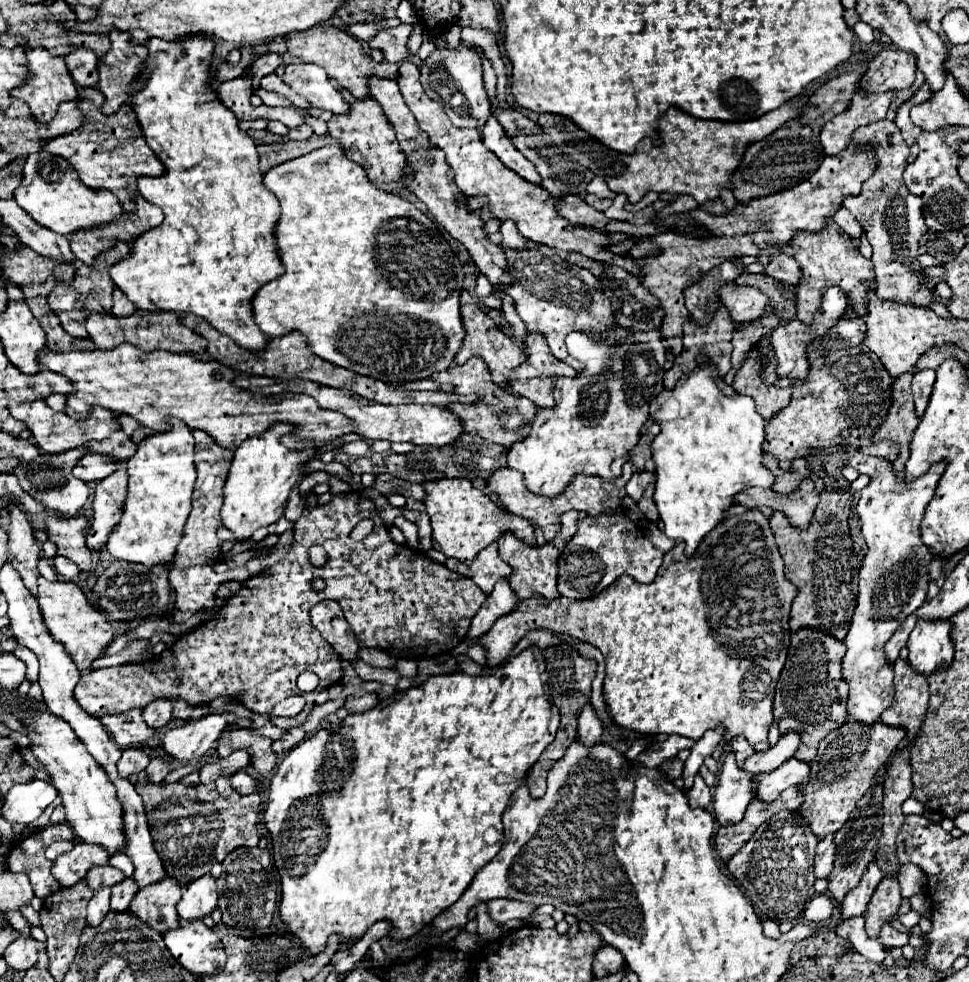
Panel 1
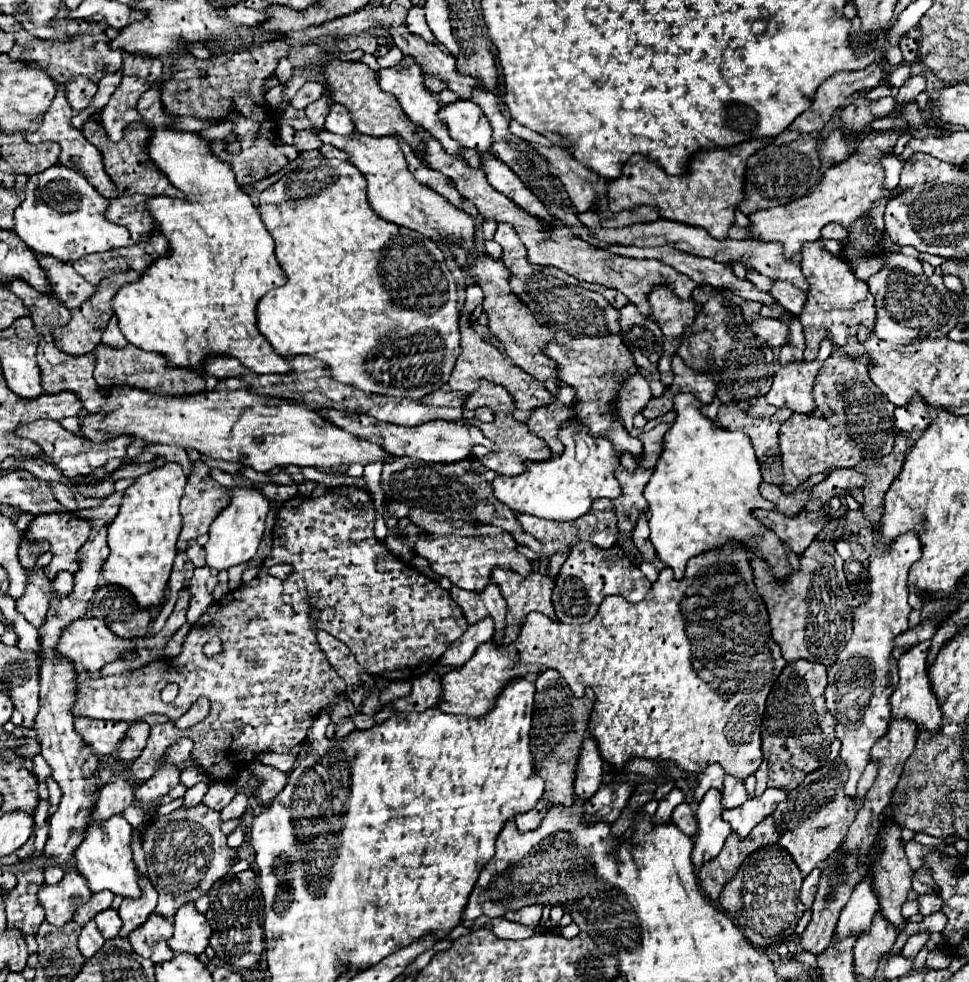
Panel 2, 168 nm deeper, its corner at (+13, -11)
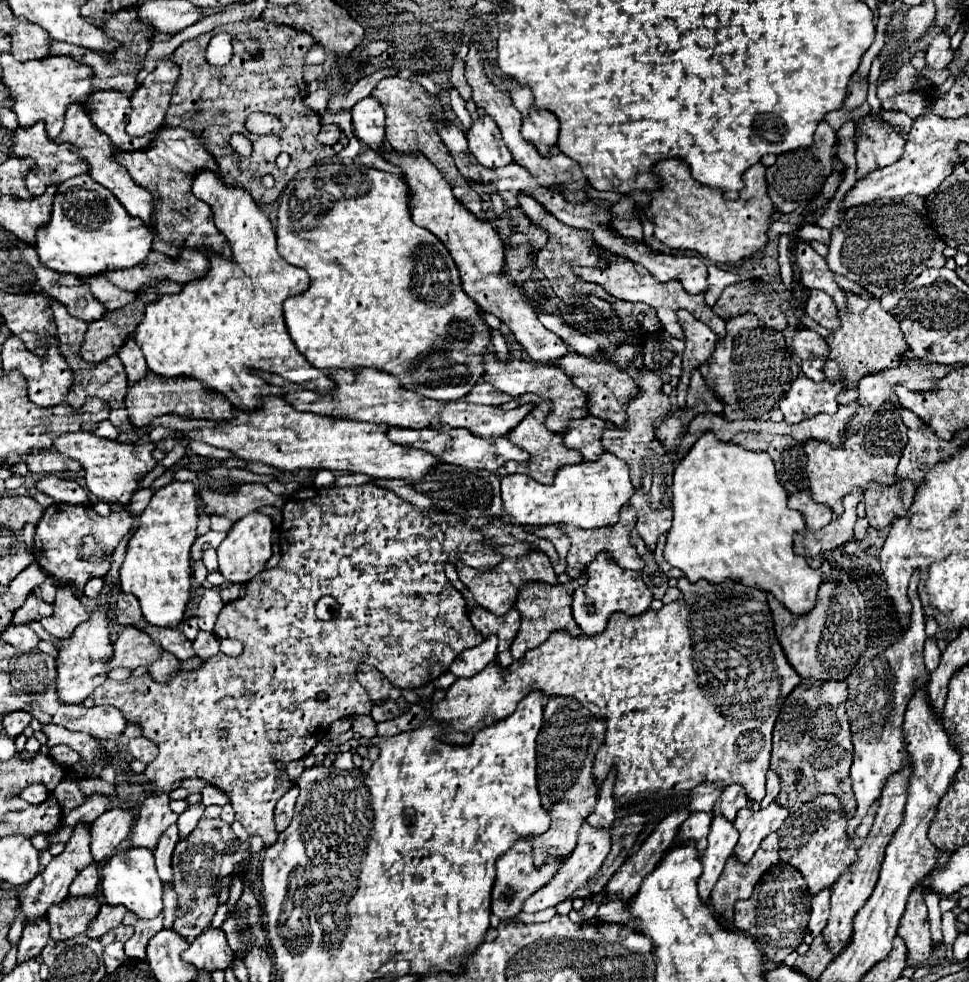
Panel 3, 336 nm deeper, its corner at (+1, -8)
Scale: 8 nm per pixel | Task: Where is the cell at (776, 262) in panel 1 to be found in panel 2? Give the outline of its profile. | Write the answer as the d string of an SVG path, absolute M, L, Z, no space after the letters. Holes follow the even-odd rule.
M774 282L770 294L794 316L802 314L802 308L806 304L806 292L798 290L796 286L790 286L790 282Z

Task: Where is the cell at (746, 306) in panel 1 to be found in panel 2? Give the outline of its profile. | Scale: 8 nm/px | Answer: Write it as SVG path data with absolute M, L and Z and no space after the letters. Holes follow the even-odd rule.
M756 318L752 324L748 324L750 332L754 332L758 338L766 340L770 346L784 346L790 342L790 330L788 324L780 320L768 320L768 318Z

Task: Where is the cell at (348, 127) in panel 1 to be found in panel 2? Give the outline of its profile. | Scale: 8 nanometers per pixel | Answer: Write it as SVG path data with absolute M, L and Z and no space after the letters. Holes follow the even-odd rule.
M328 132L328 144L332 144L338 150L344 150L348 154L348 160L366 176L368 202L378 216L382 216L384 220L394 222L398 226L416 230L422 236L426 236L438 244L446 246L452 242L452 244L462 246L466 252L474 254L474 222L472 222L472 218L464 210L456 208L444 196L434 192L432 188L420 184L412 176L396 138L370 138L360 132L354 132L348 136L336 136L336 134Z

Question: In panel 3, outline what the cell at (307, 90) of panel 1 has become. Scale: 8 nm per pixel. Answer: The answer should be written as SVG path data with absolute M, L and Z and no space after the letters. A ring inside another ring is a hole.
M366 97L362 101L358 101L352 107L352 129L354 135L368 145L374 151L386 149L386 141L384 141L384 109L382 105L372 97Z

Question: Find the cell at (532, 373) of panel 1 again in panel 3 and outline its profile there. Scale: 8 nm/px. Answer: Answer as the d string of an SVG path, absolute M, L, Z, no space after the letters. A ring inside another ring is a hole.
M588 415L586 419L574 419L574 423L570 423L566 431L562 431L562 439L566 447L580 451L586 461L594 461L600 455L600 451L604 451L600 437L602 429L606 427L610 427L606 421Z

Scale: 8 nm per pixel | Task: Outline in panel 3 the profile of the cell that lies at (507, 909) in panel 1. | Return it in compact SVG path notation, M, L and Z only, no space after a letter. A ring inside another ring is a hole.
M582 823L580 831L578 831L578 847L574 847L570 859L564 861L560 873L548 883L544 885L540 891L536 891L528 903L524 903L524 909L526 913L536 913L536 911L542 911L542 909L548 909L548 907L556 907L560 901L564 901L566 897L570 897L574 891L578 891L580 887L584 887L596 873L598 869L602 867L606 855L610 853L610 845L612 845L612 829L606 829L606 831L598 831L598 827L590 827L590 823Z

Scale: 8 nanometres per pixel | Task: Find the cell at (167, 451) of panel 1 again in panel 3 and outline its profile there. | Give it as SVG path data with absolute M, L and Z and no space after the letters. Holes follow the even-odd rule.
M170 481L162 489L158 489L148 507L138 515L140 525L132 531L128 539L128 549L124 555L124 563L120 567L120 589L124 593L134 593L140 601L144 619L158 627L176 627L184 619L184 609L190 599L190 547L196 539L196 523L198 523L198 507L196 507L196 491L192 481Z

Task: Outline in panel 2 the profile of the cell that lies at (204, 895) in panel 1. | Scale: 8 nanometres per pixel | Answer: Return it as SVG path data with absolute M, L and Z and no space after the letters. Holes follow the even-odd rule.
M182 906L182 910L178 910L178 918L174 918L174 936L168 946L180 954L188 952L200 956L208 948L210 936L212 928L206 916L194 906Z

